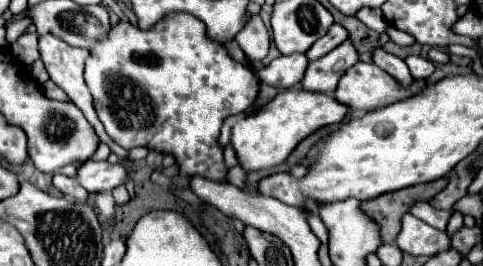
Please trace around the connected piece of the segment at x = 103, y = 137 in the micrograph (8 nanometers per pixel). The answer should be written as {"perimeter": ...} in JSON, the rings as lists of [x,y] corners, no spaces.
{"perimeter":[[[49,33],[49,35],[41,35],[41,37],[39,37],[39,53],[41,53],[41,61],[45,63],[45,69],[47,69],[49,77],[51,77],[51,81],[57,83],[57,85],[71,97],[71,101],[73,101],[75,105],[79,105],[79,109],[83,111],[83,115],[87,117],[87,121],[91,121],[91,125],[93,125],[100,141],[107,144],[111,152],[115,153],[121,161],[127,160],[128,151],[117,145],[107,133],[105,133],[102,123],[99,123],[99,119],[97,119],[97,115],[95,115],[95,109],[93,109],[91,93],[89,93],[89,89],[87,89],[87,85],[85,85],[85,81],[83,81],[83,63],[85,63],[85,59],[87,59],[89,51],[87,51],[87,49],[81,49],[81,47],[71,47],[71,45],[67,45],[63,39],[59,39],[59,37],[55,37],[55,35]]]}

